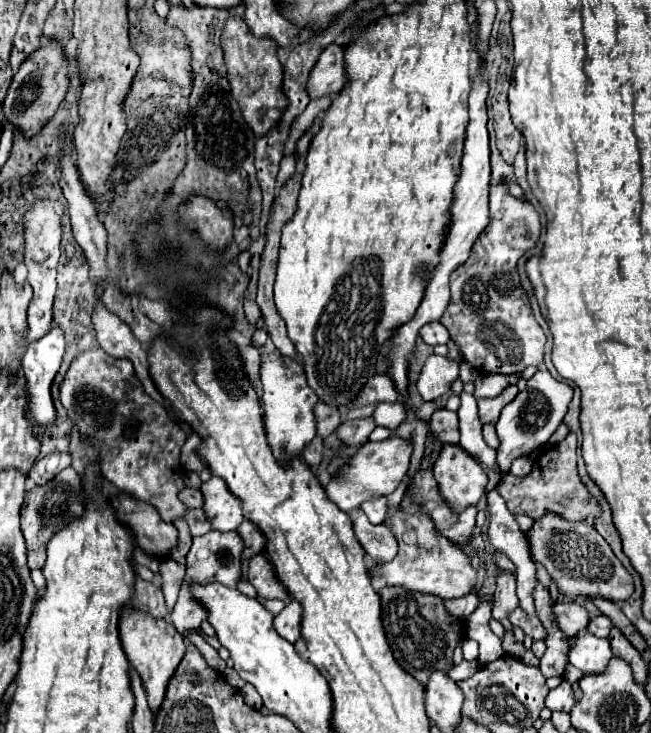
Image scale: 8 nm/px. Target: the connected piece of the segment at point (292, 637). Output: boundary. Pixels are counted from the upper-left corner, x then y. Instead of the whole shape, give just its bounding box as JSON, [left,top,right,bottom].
[274,601,302,643]

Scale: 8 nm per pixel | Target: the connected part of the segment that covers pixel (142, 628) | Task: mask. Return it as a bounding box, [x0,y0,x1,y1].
[120,609,186,717]

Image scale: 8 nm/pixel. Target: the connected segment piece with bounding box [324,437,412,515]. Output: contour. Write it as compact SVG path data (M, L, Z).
M388 437L384 441L378 441L378 443L368 441L348 459L348 463L338 467L338 471L330 477L330 483L324 487L326 495L330 495L330 499L344 513L352 515L354 511L360 509L362 501L390 495L400 485L400 481L404 479L404 475L408 471L410 453L412 453L410 445L400 437Z

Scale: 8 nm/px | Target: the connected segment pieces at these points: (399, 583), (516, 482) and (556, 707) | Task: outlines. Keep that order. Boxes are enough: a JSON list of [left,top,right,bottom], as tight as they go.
[[370,507,476,599],[496,433,600,521],[546,677,576,711]]

